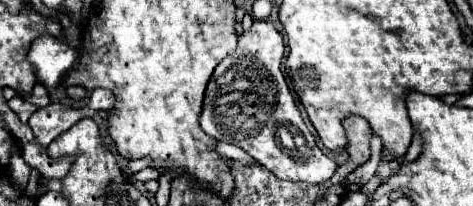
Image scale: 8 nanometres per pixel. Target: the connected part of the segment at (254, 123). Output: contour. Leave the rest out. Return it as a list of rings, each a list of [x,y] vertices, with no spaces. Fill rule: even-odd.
[[[254,20],[252,28],[240,34],[236,50],[216,66],[206,88],[200,126],[218,142],[230,142],[246,150],[280,180],[324,184],[336,172],[336,162],[316,146],[306,128],[280,70],[282,56],[284,40],[280,32],[268,20]],[[298,134],[308,148],[296,148],[294,138]]]

